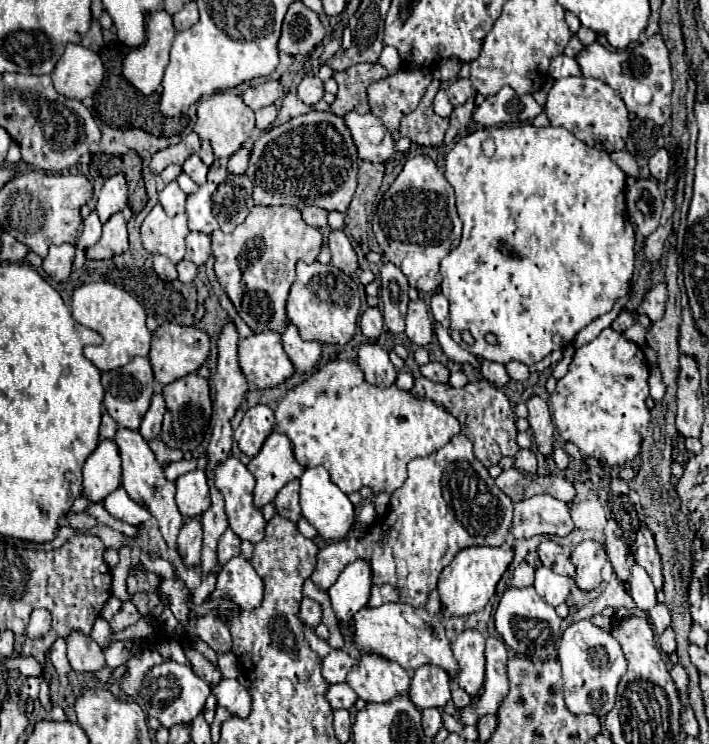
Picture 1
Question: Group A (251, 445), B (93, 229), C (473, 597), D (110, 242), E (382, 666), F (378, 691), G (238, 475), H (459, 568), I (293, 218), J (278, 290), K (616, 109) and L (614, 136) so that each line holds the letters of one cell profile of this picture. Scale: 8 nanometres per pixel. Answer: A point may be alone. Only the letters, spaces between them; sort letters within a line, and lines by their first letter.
A
B
C H
D
E F
G
I J
K L

